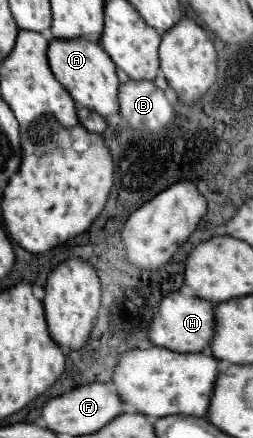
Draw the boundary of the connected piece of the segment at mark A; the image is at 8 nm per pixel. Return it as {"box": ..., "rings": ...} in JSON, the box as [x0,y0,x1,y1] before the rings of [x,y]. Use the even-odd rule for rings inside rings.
{"box":[46,37,120,120],"rings":[[[49,37],[46,58],[53,77],[69,92],[77,107],[86,107],[104,120],[109,116],[120,115],[116,96],[119,83],[115,76],[115,65],[95,40],[58,40]]]}

